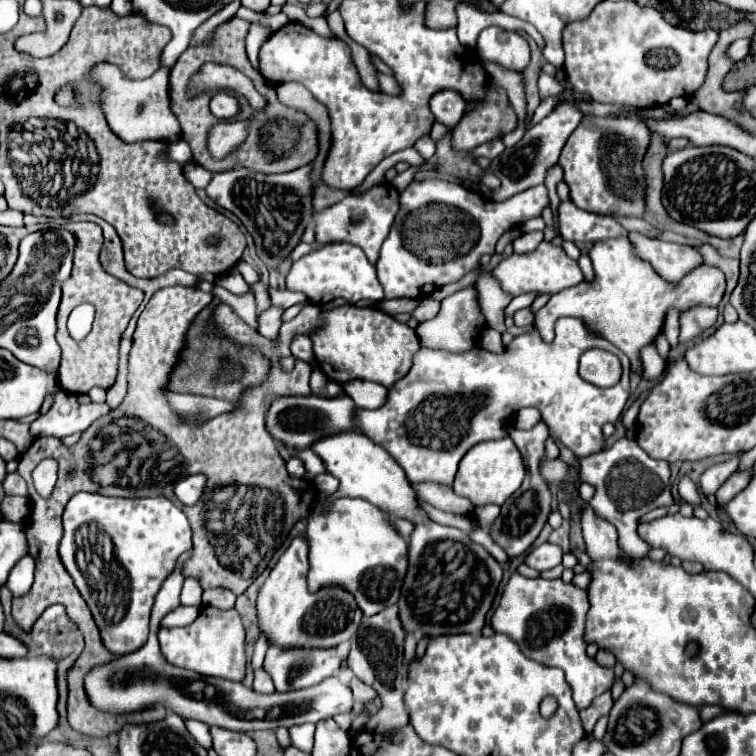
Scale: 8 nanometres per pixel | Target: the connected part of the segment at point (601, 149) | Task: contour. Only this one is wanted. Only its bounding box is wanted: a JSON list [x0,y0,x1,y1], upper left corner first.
[559,114,651,218]

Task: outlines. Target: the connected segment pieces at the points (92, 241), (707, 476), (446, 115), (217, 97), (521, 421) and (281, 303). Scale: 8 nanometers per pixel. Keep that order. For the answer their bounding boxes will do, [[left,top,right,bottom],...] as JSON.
[[57,222,143,394],[701,458,739,494],[431,90,465,126],[211,91,239,121],[515,408,541,430],[269,286,305,308]]

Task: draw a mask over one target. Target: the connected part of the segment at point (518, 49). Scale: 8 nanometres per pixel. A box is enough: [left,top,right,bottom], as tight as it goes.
[477,26,529,70]

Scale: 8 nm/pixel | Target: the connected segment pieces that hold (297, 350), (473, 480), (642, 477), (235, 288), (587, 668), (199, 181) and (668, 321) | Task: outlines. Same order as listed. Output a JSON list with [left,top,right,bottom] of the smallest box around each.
[[291,336,315,362],[453,438,525,506],[579,438,671,558],[215,270,249,294],[491,574,613,710],[183,164,211,188],[663,308,679,346]]

